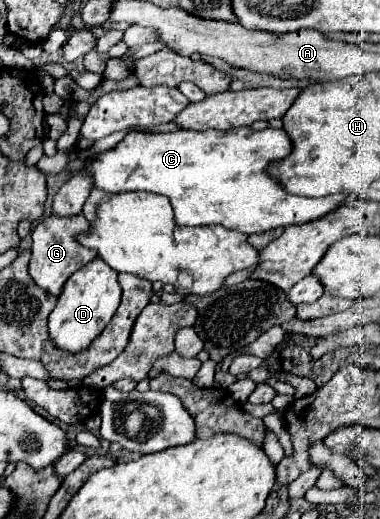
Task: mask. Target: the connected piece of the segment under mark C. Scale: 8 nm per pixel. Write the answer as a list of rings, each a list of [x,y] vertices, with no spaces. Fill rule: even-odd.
[[[237,127],[229,131],[173,131],[173,133],[129,133],[115,149],[99,153],[97,159],[87,163],[87,171],[95,179],[95,187],[105,193],[123,193],[123,191],[149,191],[169,197],[175,221],[179,225],[215,225],[221,223],[227,229],[239,229],[245,235],[265,233],[277,227],[303,225],[309,221],[317,221],[337,205],[343,205],[347,195],[329,195],[321,199],[307,199],[289,195],[283,185],[267,173],[271,161],[281,161],[291,153],[291,139],[283,129],[267,127],[263,131],[255,131],[251,127]]]

